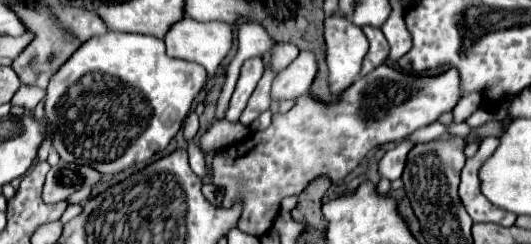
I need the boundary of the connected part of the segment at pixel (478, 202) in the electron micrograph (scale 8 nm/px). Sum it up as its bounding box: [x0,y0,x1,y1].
[459,140,515,226]

